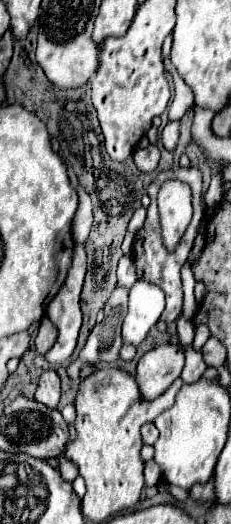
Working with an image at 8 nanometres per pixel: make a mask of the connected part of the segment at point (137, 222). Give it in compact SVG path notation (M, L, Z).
M139 207L134 212L132 219L128 225L128 232L136 235L136 233L143 227L147 215L147 210L144 207Z

